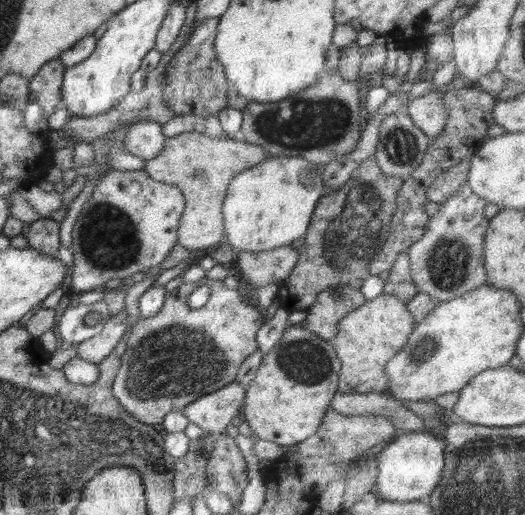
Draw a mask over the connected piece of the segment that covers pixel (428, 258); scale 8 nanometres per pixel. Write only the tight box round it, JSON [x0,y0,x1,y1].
[407,182,489,304]

